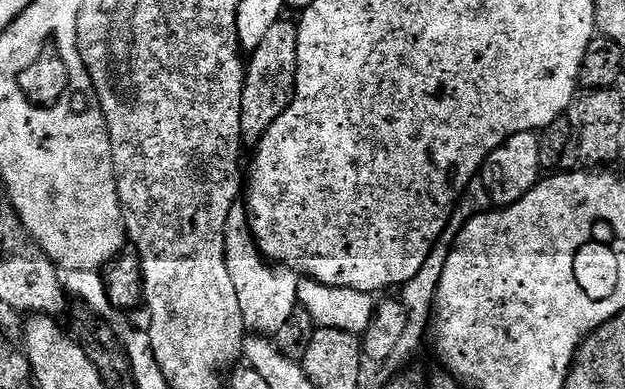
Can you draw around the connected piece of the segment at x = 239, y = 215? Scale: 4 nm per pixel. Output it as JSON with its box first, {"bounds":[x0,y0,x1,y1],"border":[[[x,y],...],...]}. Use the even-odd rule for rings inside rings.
{"bounds":[225,201,298,337],"border":[[[239,201],[227,213],[225,226],[225,260],[227,273],[231,273],[231,281],[235,284],[235,293],[239,293],[239,305],[243,309],[243,317],[248,328],[265,337],[276,336],[279,329],[287,322],[287,317],[298,310],[296,271],[282,269],[274,265],[261,254],[253,231],[249,227],[249,212],[246,204]]]}

